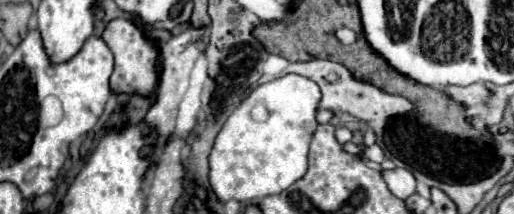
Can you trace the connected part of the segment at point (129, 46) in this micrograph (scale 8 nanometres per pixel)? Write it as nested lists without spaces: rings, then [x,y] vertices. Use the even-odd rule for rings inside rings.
[[[112,19],[100,39],[110,47],[114,53],[114,73],[110,77],[110,89],[112,93],[130,93],[130,95],[142,95],[142,97],[152,97],[154,89],[158,85],[158,61],[160,61],[160,49],[154,45],[150,37],[144,35],[134,23],[126,19]]]

